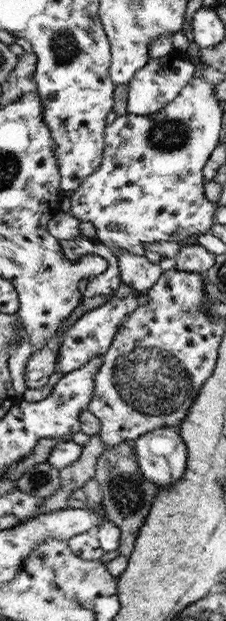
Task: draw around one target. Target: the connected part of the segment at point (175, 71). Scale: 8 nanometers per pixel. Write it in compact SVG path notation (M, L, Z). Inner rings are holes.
M173 49L171 54L162 58L150 59L128 83L128 113L141 116L157 113L173 101L193 78L195 78L195 65L183 52Z

